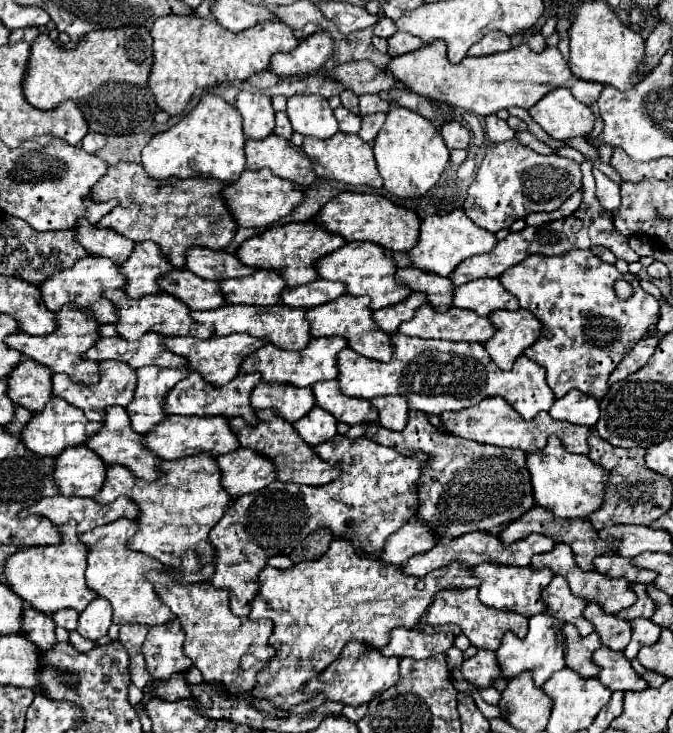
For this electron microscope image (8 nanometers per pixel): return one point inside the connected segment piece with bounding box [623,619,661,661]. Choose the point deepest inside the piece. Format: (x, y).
(643, 632)

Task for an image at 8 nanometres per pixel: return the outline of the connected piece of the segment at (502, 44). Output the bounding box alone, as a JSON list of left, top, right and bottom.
[467,31,511,57]

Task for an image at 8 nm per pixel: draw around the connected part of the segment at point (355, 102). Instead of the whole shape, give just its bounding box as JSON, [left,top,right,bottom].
[339,91,359,113]

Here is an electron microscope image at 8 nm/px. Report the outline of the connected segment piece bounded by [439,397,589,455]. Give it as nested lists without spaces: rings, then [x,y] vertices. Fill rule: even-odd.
[[[489,397],[483,399],[479,405],[473,405],[469,409],[461,409],[461,411],[445,411],[445,415],[439,415],[441,425],[445,427],[447,433],[463,437],[463,439],[471,439],[477,443],[485,443],[485,445],[497,445],[497,447],[511,447],[511,449],[521,449],[525,453],[529,451],[537,451],[541,447],[545,447],[547,437],[549,435],[557,435],[565,449],[571,453],[589,453],[589,445],[587,445],[587,437],[589,437],[589,427],[577,427],[573,423],[561,423],[551,419],[549,413],[541,411],[541,415],[537,415],[533,421],[525,421],[521,419],[521,415],[501,397]]]

